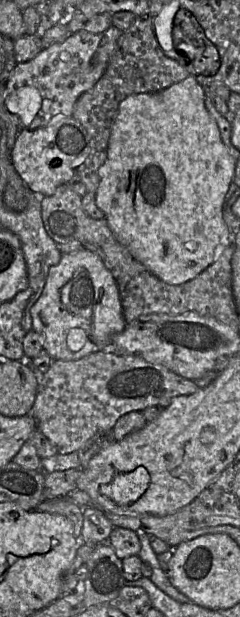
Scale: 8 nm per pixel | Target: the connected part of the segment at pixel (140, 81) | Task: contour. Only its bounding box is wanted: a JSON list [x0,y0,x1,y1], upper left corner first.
[72,16,189,194]

